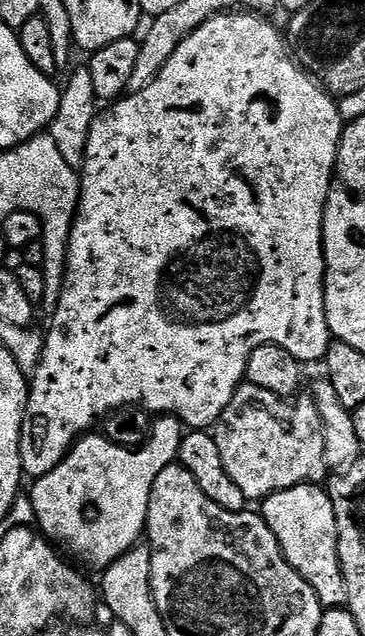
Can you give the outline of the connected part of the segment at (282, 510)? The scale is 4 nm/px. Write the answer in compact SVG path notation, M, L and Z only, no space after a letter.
M298 485L277 491L262 502L261 516L269 531L277 535L277 543L281 543L281 551L287 562L295 568L297 575L301 575L301 579L305 579L305 583L309 583L309 587L313 587L313 591L317 591L317 599L324 610L344 608L347 604L347 588L337 547L337 515L333 515L333 503L326 488L319 485Z

